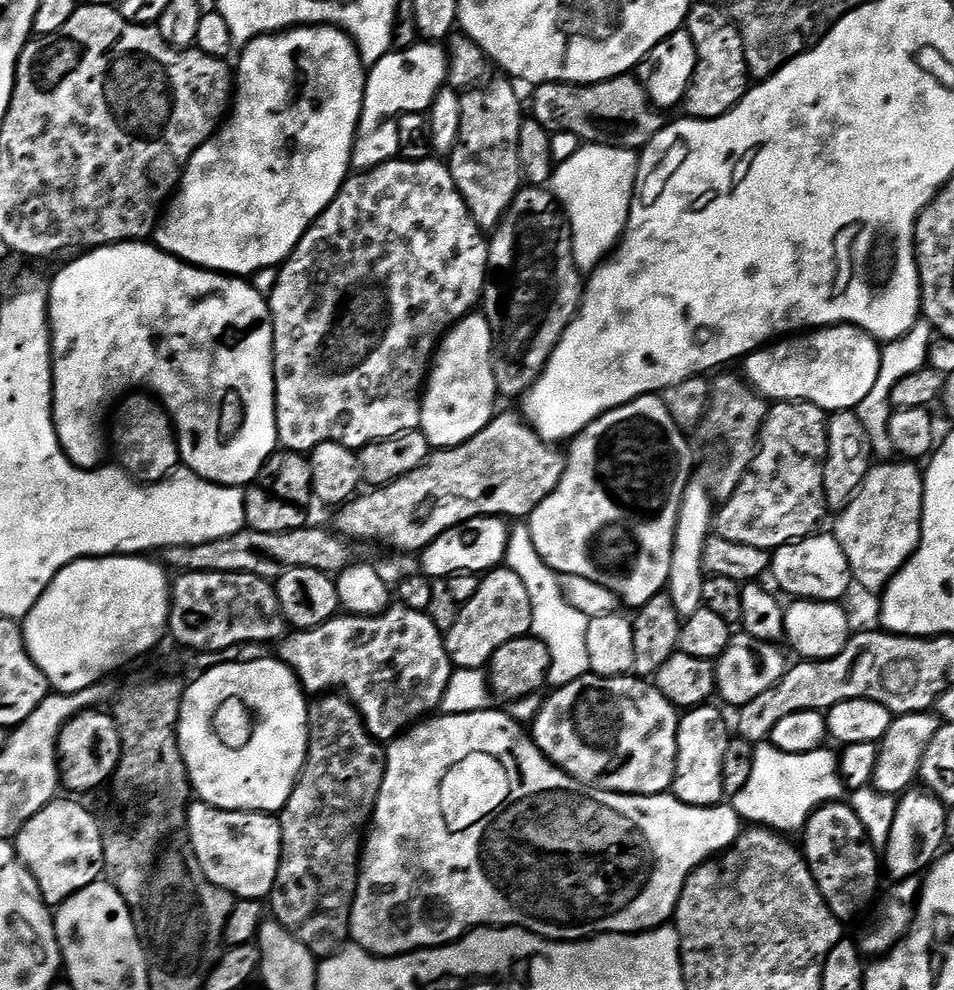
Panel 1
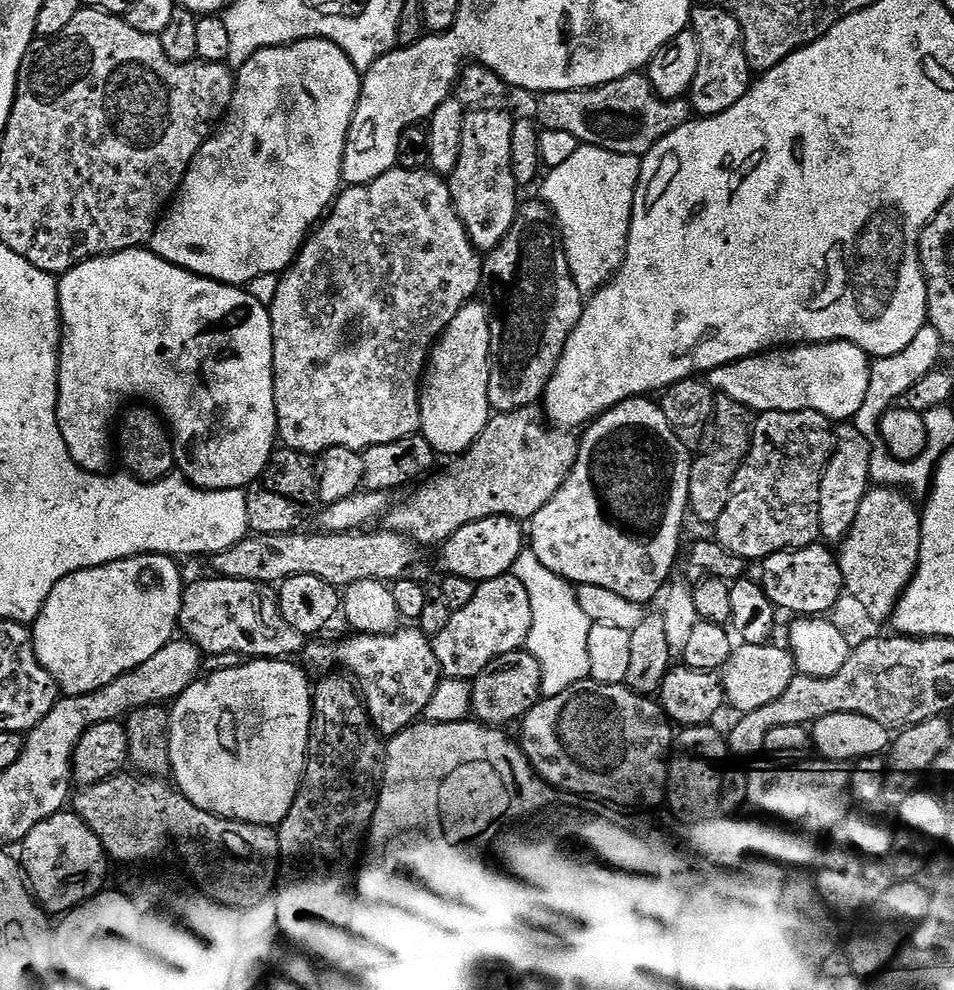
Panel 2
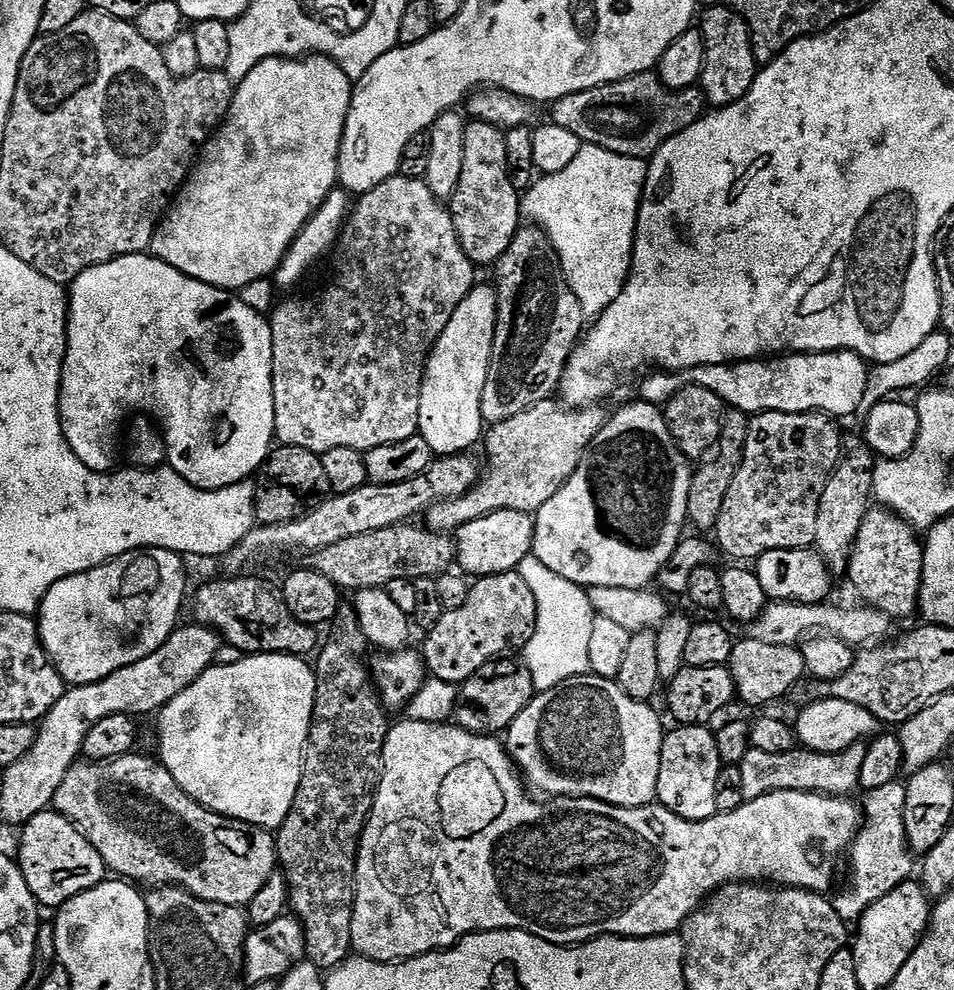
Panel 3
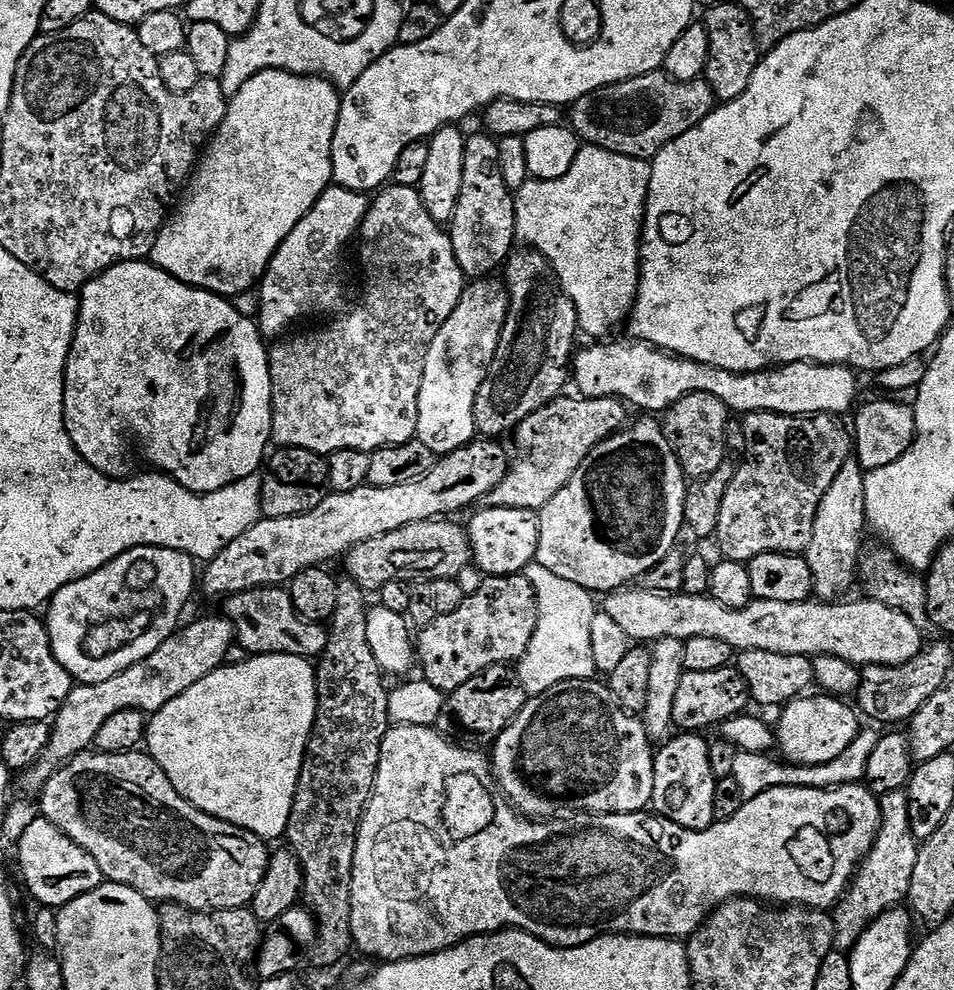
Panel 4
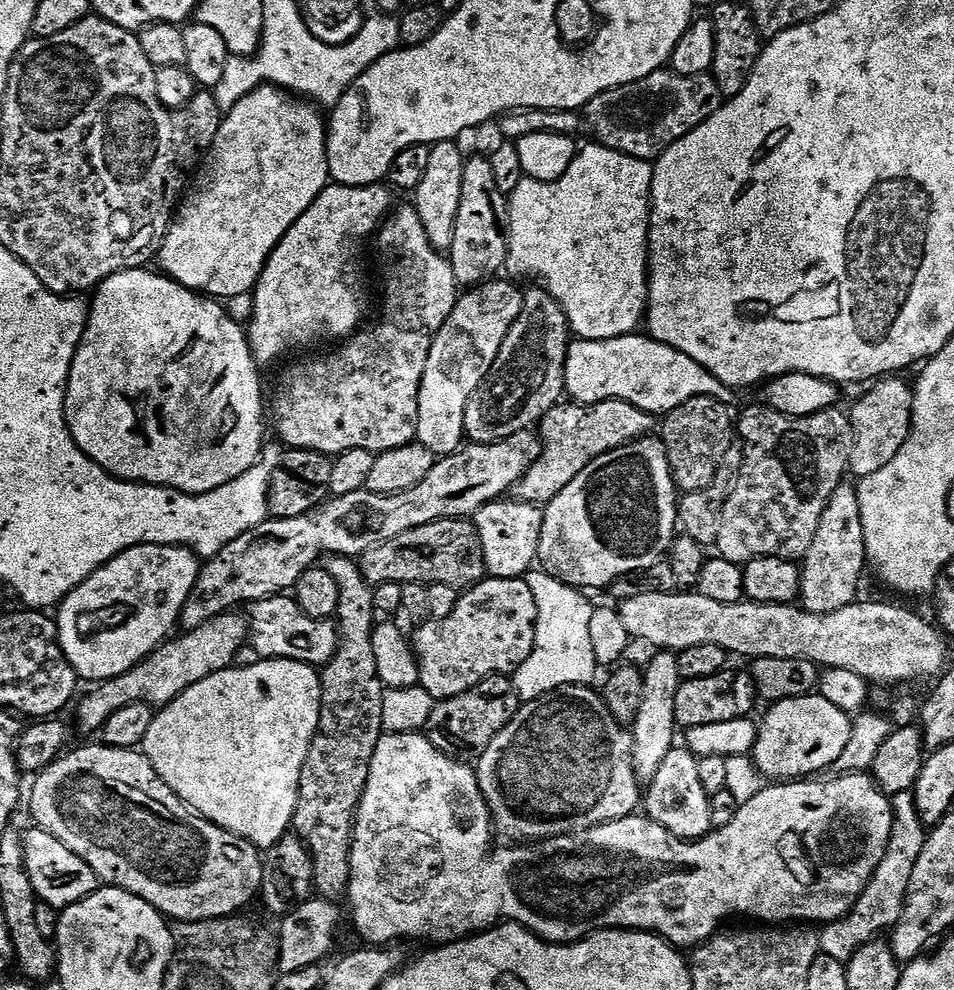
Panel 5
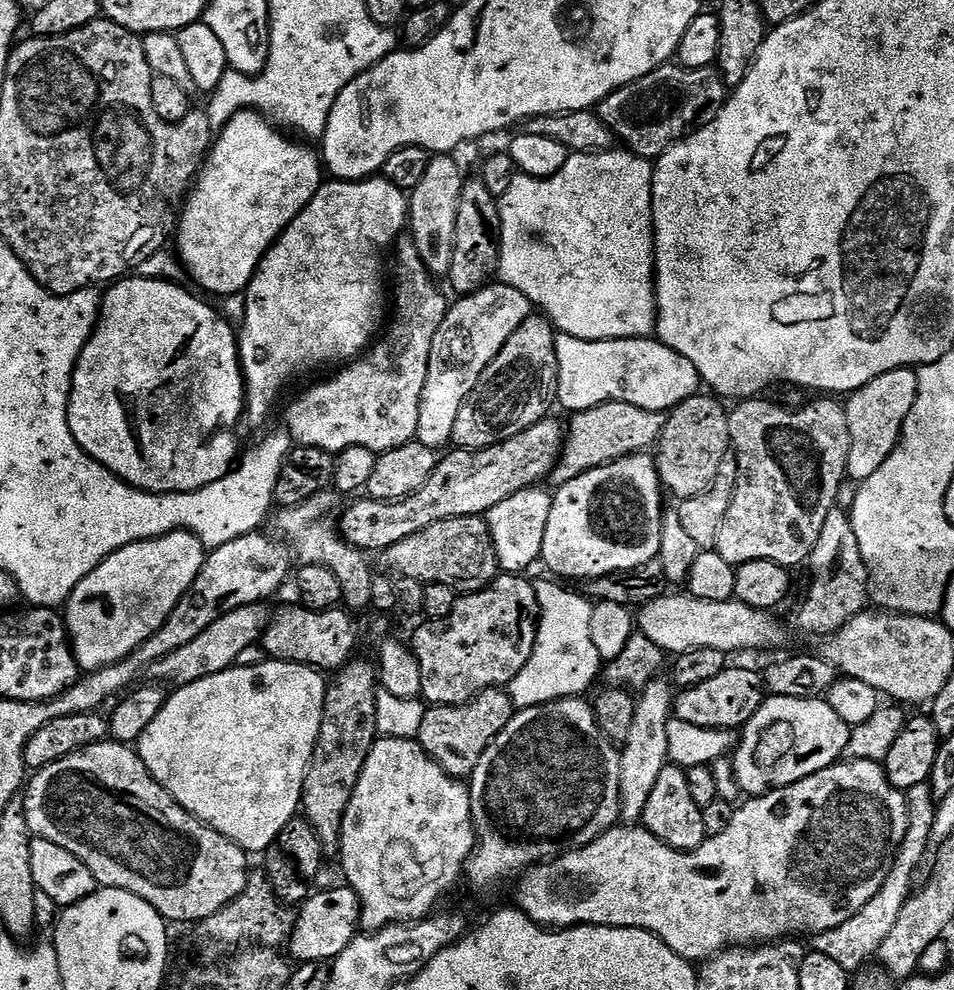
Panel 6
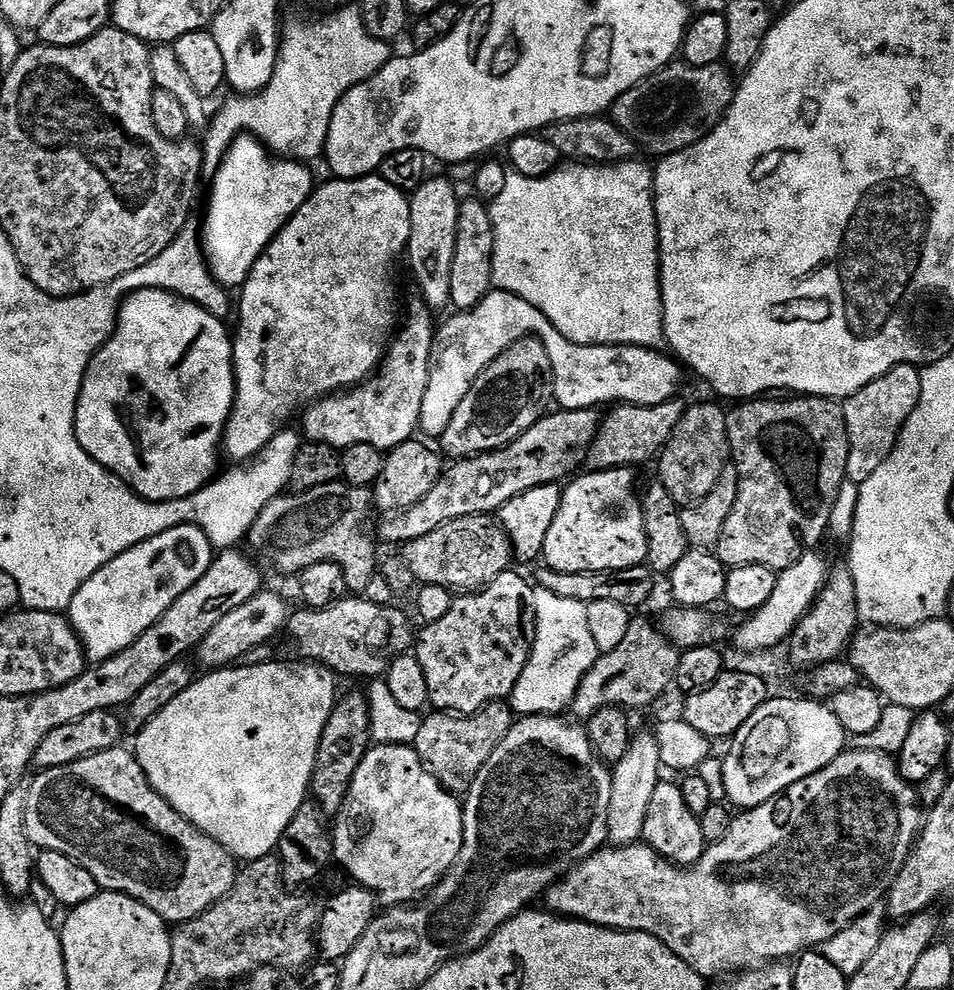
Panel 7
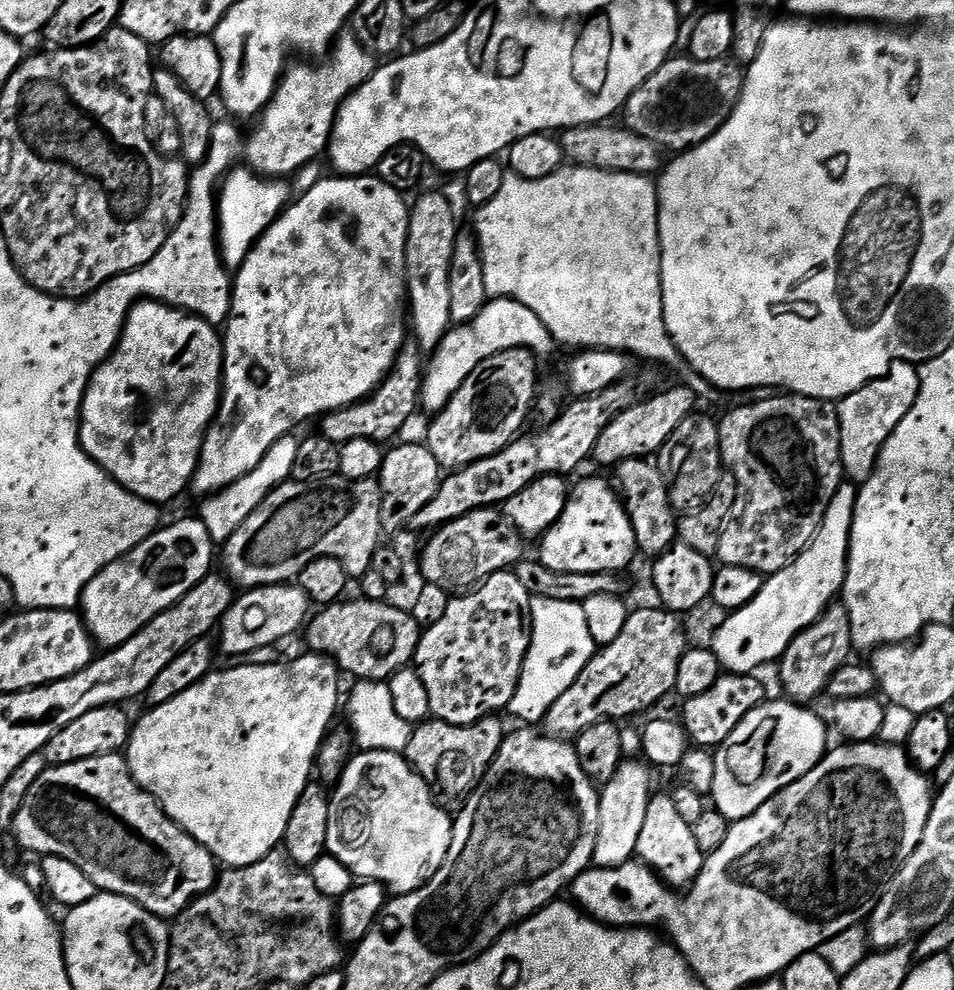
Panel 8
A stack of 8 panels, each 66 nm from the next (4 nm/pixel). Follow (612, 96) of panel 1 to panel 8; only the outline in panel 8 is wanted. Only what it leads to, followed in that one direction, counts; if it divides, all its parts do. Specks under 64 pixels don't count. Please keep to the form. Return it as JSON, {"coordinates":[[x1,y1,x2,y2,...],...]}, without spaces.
{"coordinates":[[691,58,676,59,668,59,641,88,634,90,622,109,623,123,631,132,642,134,642,138,650,138,662,150,668,151,669,148,669,153,672,154,685,152,688,148,706,142,727,122,740,100,746,75,745,69,732,58,714,62,698,62]]}

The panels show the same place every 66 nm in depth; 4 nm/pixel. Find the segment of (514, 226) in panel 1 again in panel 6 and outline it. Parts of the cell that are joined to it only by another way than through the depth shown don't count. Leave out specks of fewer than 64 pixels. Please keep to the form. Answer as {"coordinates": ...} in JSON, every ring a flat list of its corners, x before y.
{"coordinates":[[533,314,510,334,506,346,486,366,478,378,474,390,458,410,458,422,454,422,452,444,460,450,489,448,504,440,522,434,539,420,545,419,557,403,558,354,557,333,551,320,540,314]]}

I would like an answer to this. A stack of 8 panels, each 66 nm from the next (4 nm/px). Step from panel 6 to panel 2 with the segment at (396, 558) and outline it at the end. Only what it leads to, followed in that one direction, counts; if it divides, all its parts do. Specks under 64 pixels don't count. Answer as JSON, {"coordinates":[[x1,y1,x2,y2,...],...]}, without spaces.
{"coordinates":[[361,530,358,532,287,532,286,534,249,534,234,546,215,553,211,557,212,572,217,576,249,580,269,586,279,585,281,580,294,574,314,574,322,582,330,582,337,590,362,579,395,582,416,564,421,549,415,540,397,532]]}

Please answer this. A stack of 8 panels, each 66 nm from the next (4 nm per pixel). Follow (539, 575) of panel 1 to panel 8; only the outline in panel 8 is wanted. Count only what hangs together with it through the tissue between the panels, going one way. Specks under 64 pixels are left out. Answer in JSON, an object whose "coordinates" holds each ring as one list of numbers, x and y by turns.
{"coordinates":[[532,598,532,641,524,659,518,690,508,704,507,711,528,726,541,723,543,716,574,686,574,678,591,662,598,651,590,629,586,626,583,604,554,602,554,598]]}

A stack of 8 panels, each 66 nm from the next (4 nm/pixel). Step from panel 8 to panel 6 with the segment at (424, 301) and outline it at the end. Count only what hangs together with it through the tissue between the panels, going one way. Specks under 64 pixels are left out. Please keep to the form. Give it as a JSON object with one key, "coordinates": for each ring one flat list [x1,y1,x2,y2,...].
{"coordinates":[[436,154,426,166,426,174,416,188,411,189,408,202,408,224,410,239,418,250,422,262,427,266,433,277,447,277,450,262,454,262,454,238,458,226,458,202,462,198,462,190,466,179,460,173,458,165,448,154]]}

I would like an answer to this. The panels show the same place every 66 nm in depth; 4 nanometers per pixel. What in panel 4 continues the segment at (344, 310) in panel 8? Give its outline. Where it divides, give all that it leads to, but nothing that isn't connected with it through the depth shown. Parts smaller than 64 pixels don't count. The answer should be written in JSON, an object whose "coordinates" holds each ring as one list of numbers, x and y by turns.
{"coordinates":[[329,186,318,202,290,230,290,234,278,246,274,258,268,264,259,281,260,288,260,334,265,338,280,338,289,331,291,324,304,320,307,316,320,316,323,312,335,313,344,288,340,285,340,255,348,243,353,243,359,233,360,223,368,213,369,197,349,188]]}

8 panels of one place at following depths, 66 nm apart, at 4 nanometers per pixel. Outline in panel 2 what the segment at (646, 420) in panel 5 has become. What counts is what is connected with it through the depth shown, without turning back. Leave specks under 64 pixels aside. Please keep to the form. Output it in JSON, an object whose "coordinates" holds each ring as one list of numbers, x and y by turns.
{"coordinates":[[539,407,495,413,482,430,482,434,478,434,472,445,449,463,452,465,445,472,437,471,431,478,413,487,401,504,393,503,389,507,386,513,387,531,409,536,420,546,440,546,455,532,462,530,462,526,478,522,482,518,508,516,511,520,531,521,532,516,538,514,538,510,542,510,542,506,546,506,546,502,550,502,554,494,558,494,558,490,572,473,579,449,577,437,571,431,549,423]]}

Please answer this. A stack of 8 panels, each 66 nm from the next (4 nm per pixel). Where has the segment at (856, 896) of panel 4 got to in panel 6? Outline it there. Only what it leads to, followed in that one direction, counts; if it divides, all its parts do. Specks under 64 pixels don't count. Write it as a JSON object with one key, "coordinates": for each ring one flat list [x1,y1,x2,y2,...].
{"coordinates":[[927,783,922,786,914,786,906,795,908,798,908,829,902,838,900,849,896,852,890,874,886,874,886,882,882,882,882,890,878,890,878,894,874,894,874,898,870,898,870,902,866,902,866,906,862,906,862,910,858,910,858,914,854,914,854,918,850,918,850,922,842,922,842,926,838,926,834,930,811,937,811,951,826,954,826,958,838,962,838,966,842,966,842,970,846,970,850,974,860,972,867,965,864,963,871,956,873,959,879,953,882,942,886,942,890,930,894,930,894,926,898,922,898,914,902,914,902,910,914,890,912,878,928,850,928,844,933,843,932,831,936,821,938,801,932,795,932,785]]}

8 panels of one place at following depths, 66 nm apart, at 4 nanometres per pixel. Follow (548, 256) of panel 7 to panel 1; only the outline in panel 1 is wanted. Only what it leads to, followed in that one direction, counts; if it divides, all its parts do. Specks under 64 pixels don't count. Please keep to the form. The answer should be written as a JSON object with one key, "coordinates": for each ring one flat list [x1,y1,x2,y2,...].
{"coordinates":[[595,142,585,143,578,150,578,154,574,154,574,158,566,158,566,162,555,165,550,191,556,197,556,203,560,205,572,230,572,253,581,273,590,274,597,266,603,264,624,237,626,222,632,209,632,199,636,193,636,179,641,170,642,160,637,149,615,148,609,144]]}

